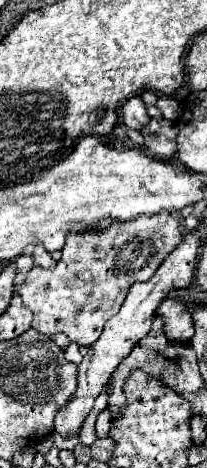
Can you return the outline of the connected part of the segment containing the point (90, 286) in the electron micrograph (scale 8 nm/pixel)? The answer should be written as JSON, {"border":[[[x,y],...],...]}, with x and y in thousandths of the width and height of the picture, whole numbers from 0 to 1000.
{"border":[[[768,453],[739,462],[671,462],[633,474],[546,474],[527,491],[507,496],[411,496],[411,500],[343,500],[324,504],[324,521],[295,534],[295,556],[256,577],[217,573],[150,573],[121,603],[82,611],[82,624],[101,628],[121,654],[159,667],[159,701],[217,718],[256,718],[275,709],[304,709],[333,718],[343,731],[382,739],[440,739],[478,709],[498,709],[498,692],[575,667],[594,641],[614,637],[614,624],[633,607],[720,598],[758,573],[787,564],[787,556],[855,530],[855,521],[884,513],[865,470],[826,453]]]}

